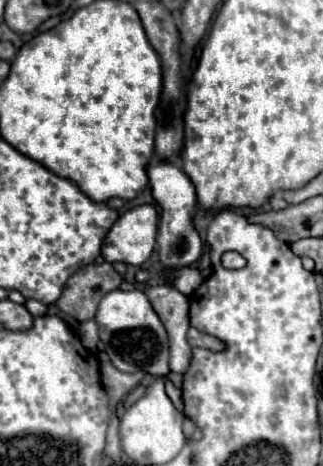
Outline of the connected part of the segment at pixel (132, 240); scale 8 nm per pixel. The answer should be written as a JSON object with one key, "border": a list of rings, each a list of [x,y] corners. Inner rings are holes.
{"border":[[[139,205],[125,211],[103,239],[105,261],[141,265],[153,253],[157,239],[157,211],[153,205]]]}

